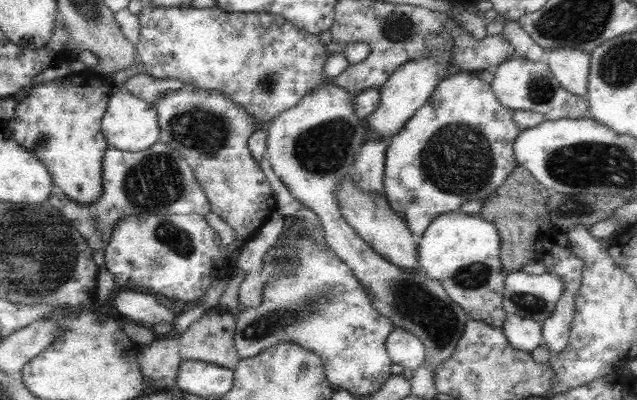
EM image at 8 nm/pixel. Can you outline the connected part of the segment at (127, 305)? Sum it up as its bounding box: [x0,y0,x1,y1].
[111,290,175,324]

